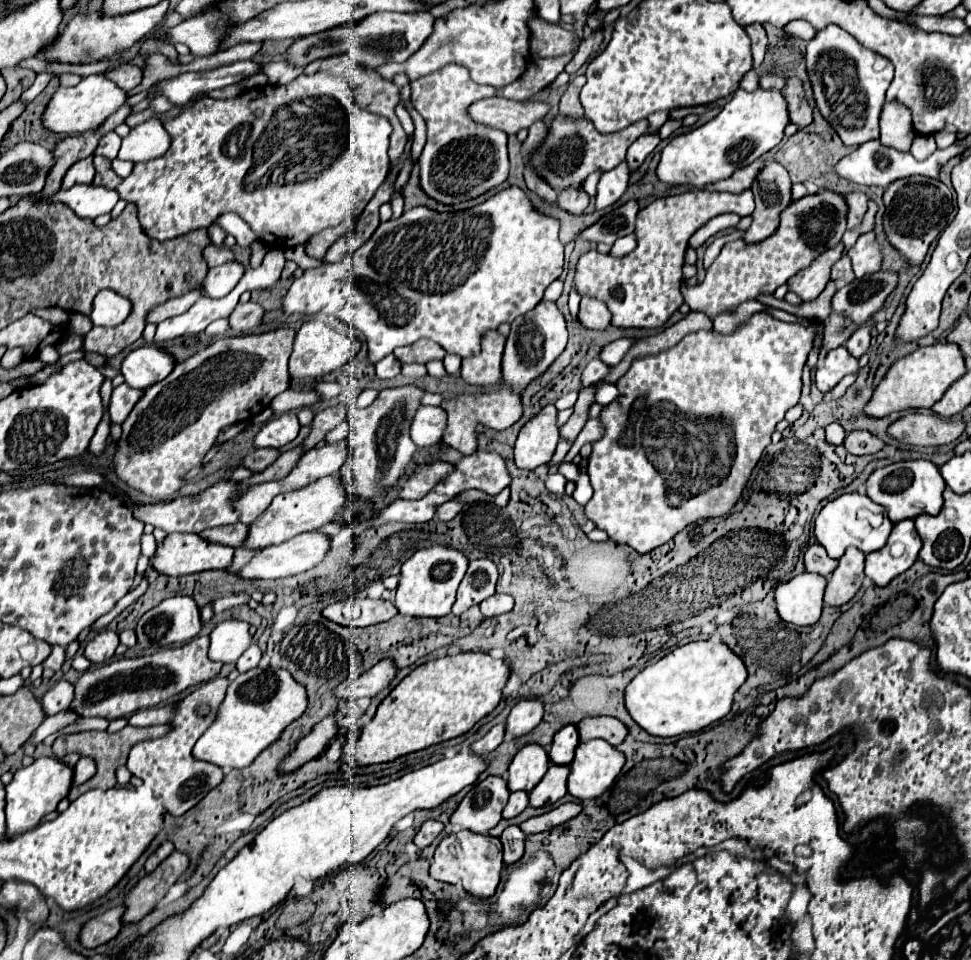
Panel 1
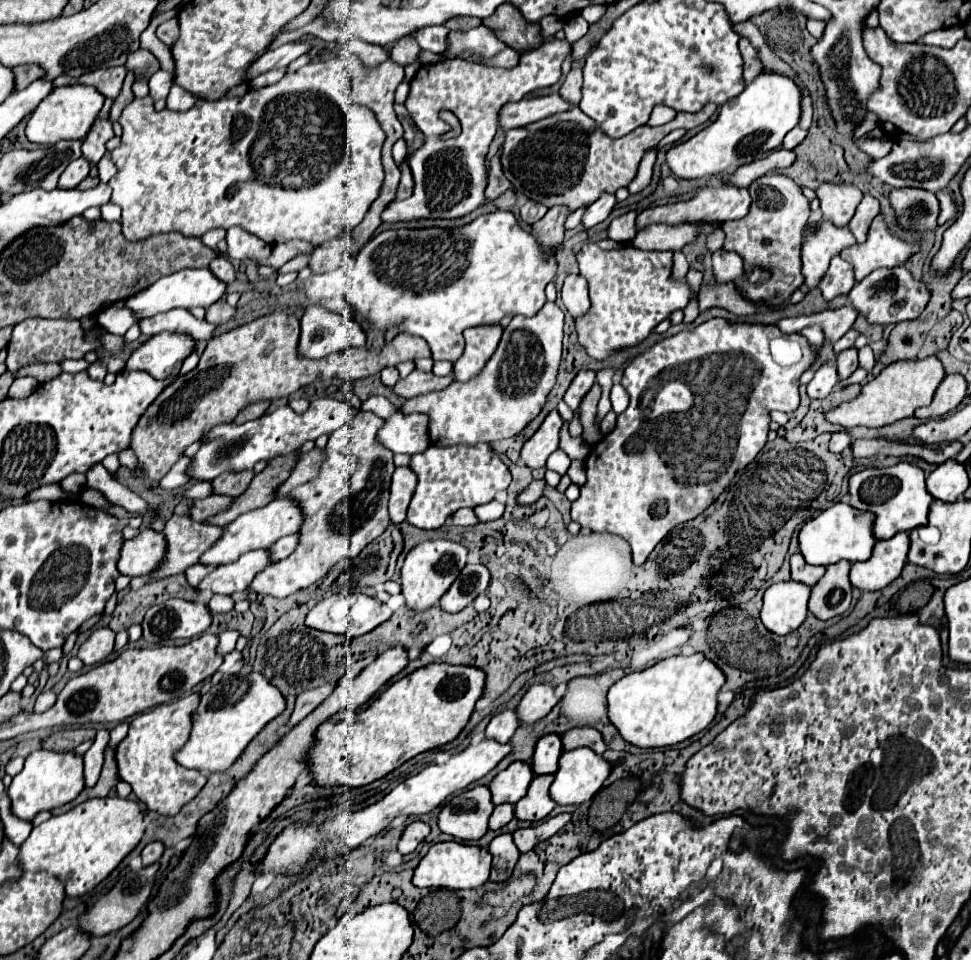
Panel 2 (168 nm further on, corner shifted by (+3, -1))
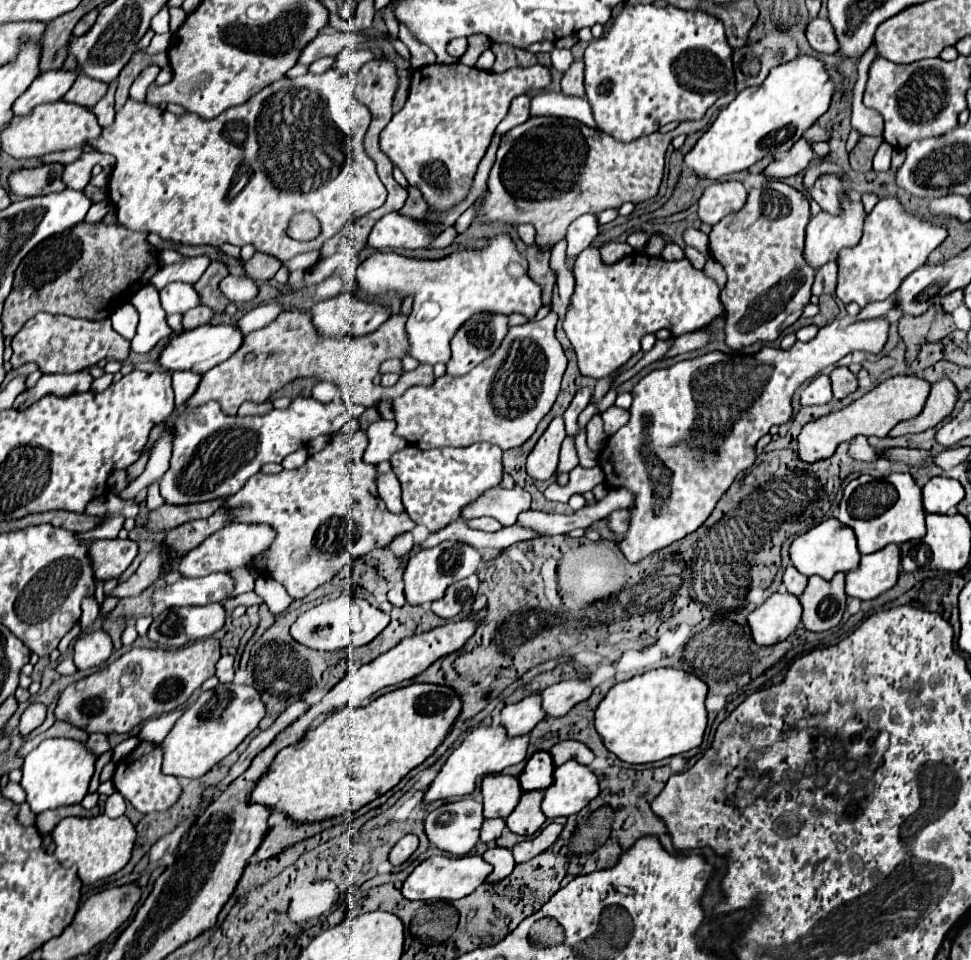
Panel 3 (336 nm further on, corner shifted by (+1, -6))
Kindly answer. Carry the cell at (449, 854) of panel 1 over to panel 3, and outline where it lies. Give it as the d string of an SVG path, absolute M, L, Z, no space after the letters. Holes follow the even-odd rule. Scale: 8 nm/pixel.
M431 856L405 880L403 894L409 900L457 900L477 890L491 870L491 864L487 864L481 856Z

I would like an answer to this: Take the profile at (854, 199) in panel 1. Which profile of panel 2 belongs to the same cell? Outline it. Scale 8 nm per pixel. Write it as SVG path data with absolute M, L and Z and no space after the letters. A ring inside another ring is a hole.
M819 185L817 197L821 201L823 219L829 219L837 227L845 227L855 215L863 193L855 185Z

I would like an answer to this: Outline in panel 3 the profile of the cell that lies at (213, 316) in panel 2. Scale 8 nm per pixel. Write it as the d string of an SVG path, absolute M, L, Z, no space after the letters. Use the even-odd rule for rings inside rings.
M201 304L201 306L189 310L189 312L183 316L183 326L185 326L185 330L187 330L187 328L205 326L205 324L209 324L215 316L217 316L215 310L211 310L209 306L203 306L203 304Z

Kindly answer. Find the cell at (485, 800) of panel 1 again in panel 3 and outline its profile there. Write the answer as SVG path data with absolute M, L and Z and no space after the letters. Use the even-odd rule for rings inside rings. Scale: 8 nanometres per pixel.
M463 798L433 810L425 818L425 832L437 848L453 856L465 856L479 842L483 820L483 804Z

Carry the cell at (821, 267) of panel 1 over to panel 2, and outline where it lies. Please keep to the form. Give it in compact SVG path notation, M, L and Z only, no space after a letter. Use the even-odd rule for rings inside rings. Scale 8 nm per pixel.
M831 221L815 223L811 231L805 233L801 249L805 285L809 289L815 289L821 275L829 269L829 261L853 243L855 237L849 227L835 227Z

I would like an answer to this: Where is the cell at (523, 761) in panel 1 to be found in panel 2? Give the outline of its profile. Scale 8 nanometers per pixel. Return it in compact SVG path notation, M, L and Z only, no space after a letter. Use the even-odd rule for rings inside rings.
M521 761L511 763L505 771L497 773L495 779L489 783L493 805L517 803L521 797L525 797L531 779L533 779L533 771L529 763L521 763Z

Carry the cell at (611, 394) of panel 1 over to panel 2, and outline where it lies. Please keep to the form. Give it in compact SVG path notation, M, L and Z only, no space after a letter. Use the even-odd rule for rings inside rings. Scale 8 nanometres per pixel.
M619 381L611 389L611 405L613 405L613 411L617 415L623 413L627 409L627 405L629 405L629 395L627 395L627 391L623 389L623 385Z

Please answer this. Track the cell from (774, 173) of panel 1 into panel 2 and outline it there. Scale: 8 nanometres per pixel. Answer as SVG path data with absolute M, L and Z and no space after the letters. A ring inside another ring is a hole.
M769 173L753 181L749 185L749 193L753 197L749 213L739 221L725 221L721 225L725 233L725 251L737 253L745 261L745 273L753 271L755 267L765 267L771 277L767 281L737 281L737 291L753 301L765 303L767 307L783 307L783 303L803 285L805 277L801 273L801 245L803 245L803 231L809 217L809 201L803 195L801 187L779 173Z

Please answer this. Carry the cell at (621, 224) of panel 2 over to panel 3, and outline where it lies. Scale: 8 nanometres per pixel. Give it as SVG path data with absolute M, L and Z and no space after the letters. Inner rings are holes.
M637 230L637 232L633 232L633 234L629 234L629 238L627 238L627 244L635 250L635 252L639 252L639 250L643 250L643 246L647 244L647 232L643 232L643 230Z

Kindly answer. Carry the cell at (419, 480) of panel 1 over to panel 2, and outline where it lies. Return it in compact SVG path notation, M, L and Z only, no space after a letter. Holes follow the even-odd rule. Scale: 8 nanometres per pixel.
M397 467L393 477L391 477L391 497L389 497L389 515L391 515L391 523L399 525L405 521L405 513L407 513L407 505L415 493L415 485L417 485L417 477L409 467Z

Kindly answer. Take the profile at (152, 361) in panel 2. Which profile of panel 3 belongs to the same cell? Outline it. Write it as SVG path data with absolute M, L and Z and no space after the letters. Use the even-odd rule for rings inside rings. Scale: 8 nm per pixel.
M207 324L207 326L185 330L185 332L173 336L169 340L169 344L159 352L157 362L171 372L191 370L191 372L197 372L197 374L205 374L213 366L227 360L241 346L241 342L243 342L243 336L239 334L239 330L235 330L235 326L231 326L231 324L217 324L217 326Z

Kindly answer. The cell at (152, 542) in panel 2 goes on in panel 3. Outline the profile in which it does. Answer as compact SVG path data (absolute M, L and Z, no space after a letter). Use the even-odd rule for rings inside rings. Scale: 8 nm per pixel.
M93 540L91 560L95 562L95 578L109 580L119 578L139 554L139 544L135 540Z

